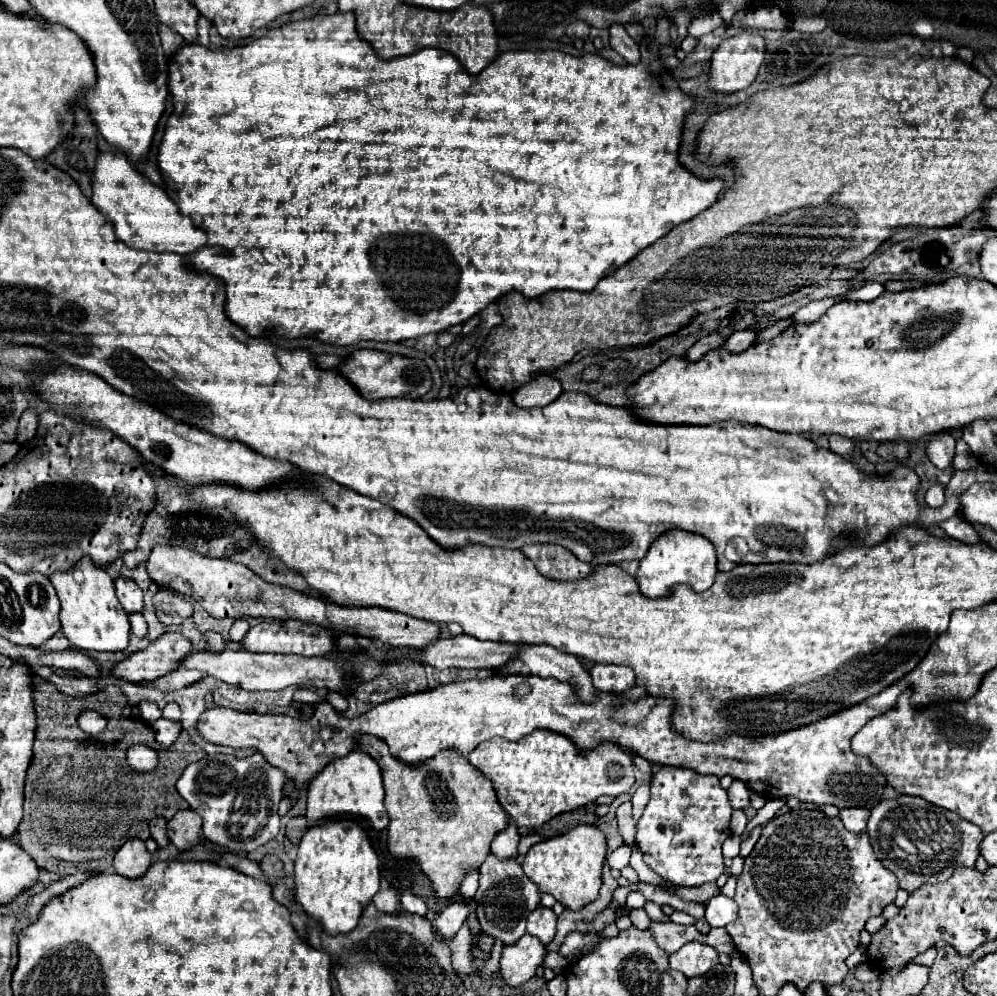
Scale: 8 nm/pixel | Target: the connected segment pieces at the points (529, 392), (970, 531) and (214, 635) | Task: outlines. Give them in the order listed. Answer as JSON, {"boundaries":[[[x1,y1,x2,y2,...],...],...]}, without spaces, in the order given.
{"boundaries":[[[542,374,542,376,536,376,532,382,520,386,512,394,512,398,522,408,532,408,532,406,548,406,560,394,562,394,562,382,554,376]],[[952,516,952,518,944,520,944,522,940,524,940,528,942,528,950,538,960,540,960,542,964,542,964,544,978,544,978,542,980,542,978,530,976,530,970,522,966,522,964,518,960,518,960,516]],[[214,630,204,632,204,638,206,638,206,648,210,648,210,650,214,650,214,652,224,650,226,644,228,644,228,642,226,642,218,632,214,632]]]}

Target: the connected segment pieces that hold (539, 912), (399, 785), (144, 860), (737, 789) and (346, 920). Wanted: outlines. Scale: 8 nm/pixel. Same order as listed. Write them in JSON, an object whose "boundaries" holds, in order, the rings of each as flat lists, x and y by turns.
{"boundaries":[[[538,904,530,914,528,914,528,926,526,932,536,936,542,944,548,944,556,932,556,914,552,908,544,908]],[[358,736,358,748,368,752,382,768,384,778,384,790,386,790,386,812,390,816,388,824,388,850,396,858,414,858,420,862,420,868,426,876,430,876,434,890,440,898,450,898,458,892,462,876,470,868,478,868,480,862,484,862,484,856,490,852,490,842,494,836,504,830,510,822,510,816,500,806,492,782,482,776,464,756,460,756,456,750,446,748,440,750,434,758,426,760,424,764,412,766,406,764,390,754,388,744,376,736]],[[130,838,124,842,122,848,118,848,112,864,118,874,128,878,138,878,148,870,150,854,140,838]],[[734,780,732,786,726,790,732,808,746,808,748,806,748,788,742,780]],[[328,818,318,826,312,826,306,830,298,844,298,858,294,864,294,896,320,924,324,924,326,932,332,934,344,934,352,932,358,924,358,918,368,902,372,902,372,896,380,888,380,860,370,844,370,838,366,830,354,822,354,820,344,820,344,818]]]}

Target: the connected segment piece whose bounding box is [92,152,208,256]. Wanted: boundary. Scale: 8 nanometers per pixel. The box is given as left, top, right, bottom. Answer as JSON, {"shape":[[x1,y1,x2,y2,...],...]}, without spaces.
{"shape":[[98,154,92,176,92,204,114,224,116,236,134,250,192,256,200,248,206,248,206,232,196,228,194,222,178,210,176,202,172,202,162,188,132,168,124,154]]}

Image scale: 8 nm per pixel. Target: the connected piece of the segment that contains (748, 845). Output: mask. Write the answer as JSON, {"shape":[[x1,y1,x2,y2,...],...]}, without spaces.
{"shape":[[754,826,754,828,744,836,744,840,742,840,742,848,740,848,740,856,742,856,742,858,746,858,746,856,752,852,756,840,760,838,760,832,762,832,762,826]]}

